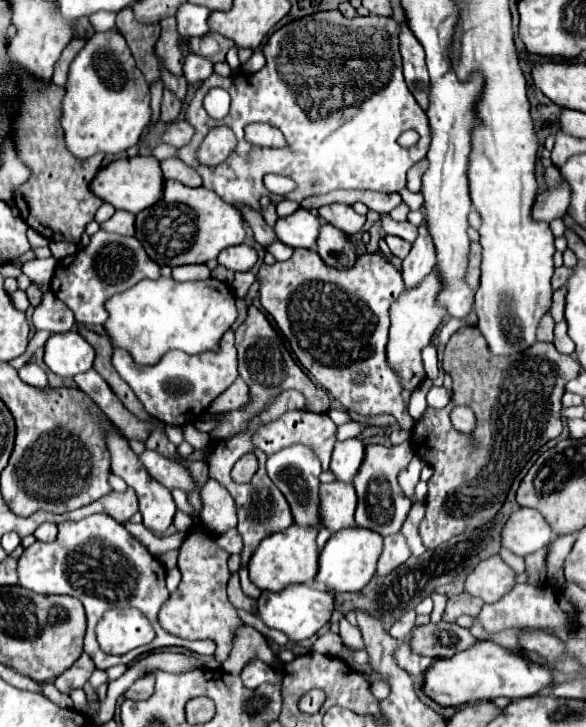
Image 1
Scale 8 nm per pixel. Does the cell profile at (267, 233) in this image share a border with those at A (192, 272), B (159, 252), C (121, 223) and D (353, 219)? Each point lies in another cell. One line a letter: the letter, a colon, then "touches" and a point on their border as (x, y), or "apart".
A: apart
B: touches (242, 216)
C: apart
D: apart

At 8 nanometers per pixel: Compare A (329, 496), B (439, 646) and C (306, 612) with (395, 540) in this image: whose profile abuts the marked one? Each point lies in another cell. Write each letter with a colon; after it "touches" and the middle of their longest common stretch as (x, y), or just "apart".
A: apart
B: apart
C: apart

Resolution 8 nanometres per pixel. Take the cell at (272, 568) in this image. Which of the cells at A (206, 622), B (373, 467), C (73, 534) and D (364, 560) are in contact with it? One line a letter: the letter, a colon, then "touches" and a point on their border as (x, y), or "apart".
A: apart
B: apart
C: apart
D: touches (317, 566)

